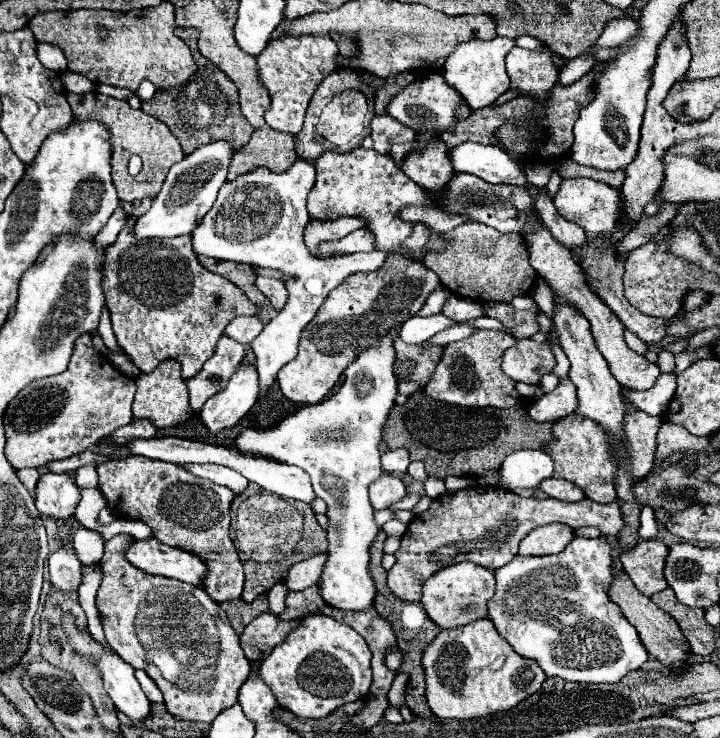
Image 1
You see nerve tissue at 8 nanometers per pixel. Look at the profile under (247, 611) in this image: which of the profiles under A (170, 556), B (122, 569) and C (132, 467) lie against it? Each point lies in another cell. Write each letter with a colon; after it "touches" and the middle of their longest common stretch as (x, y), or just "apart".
A: apart
B: touches (228, 619)
C: touches (229, 599)

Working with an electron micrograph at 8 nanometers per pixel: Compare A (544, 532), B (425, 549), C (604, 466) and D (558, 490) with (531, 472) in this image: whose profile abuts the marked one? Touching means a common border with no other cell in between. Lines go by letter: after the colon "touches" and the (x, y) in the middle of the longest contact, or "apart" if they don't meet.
A: apart
B: touches (503, 487)
C: touches (552, 460)
D: touches (542, 480)

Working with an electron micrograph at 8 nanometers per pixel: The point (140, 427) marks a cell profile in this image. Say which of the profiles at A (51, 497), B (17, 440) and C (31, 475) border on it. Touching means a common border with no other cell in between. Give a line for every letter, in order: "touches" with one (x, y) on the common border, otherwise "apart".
A: apart
B: touches (119, 427)
C: apart

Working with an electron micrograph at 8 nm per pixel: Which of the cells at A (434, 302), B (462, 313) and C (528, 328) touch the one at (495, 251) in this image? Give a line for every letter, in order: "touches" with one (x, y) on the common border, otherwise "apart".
A: touches (447, 288)
B: touches (468, 298)
C: touches (498, 301)

